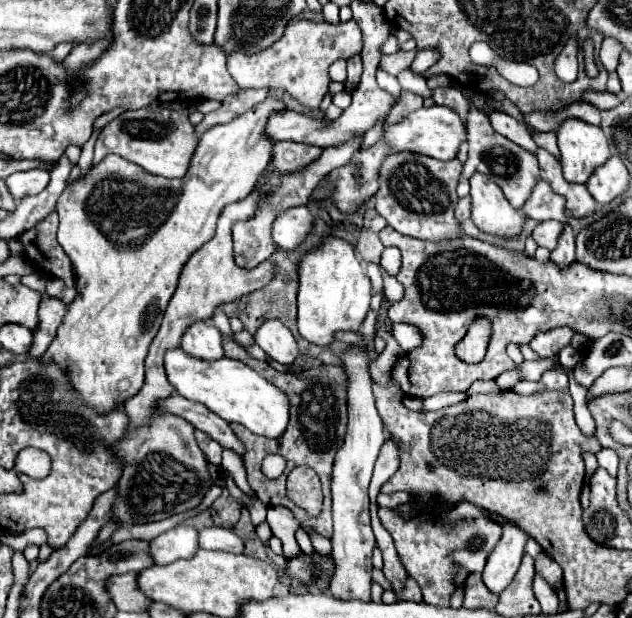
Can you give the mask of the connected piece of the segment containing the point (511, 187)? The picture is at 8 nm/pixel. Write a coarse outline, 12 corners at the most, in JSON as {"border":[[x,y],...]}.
{"border":[[492,128],[468,130],[464,176],[476,172],[522,208],[538,160]]}

